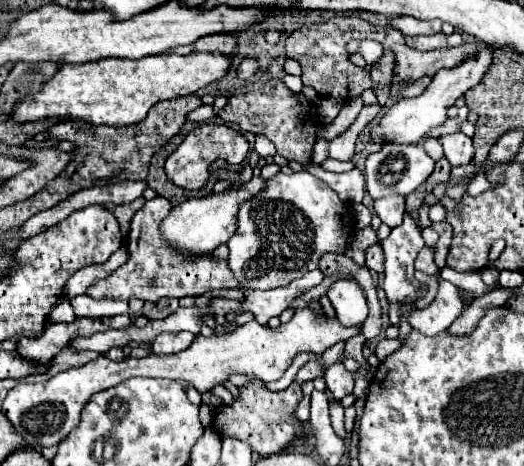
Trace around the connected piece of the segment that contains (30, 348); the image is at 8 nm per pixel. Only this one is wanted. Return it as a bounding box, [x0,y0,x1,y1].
[16,316,130,366]

